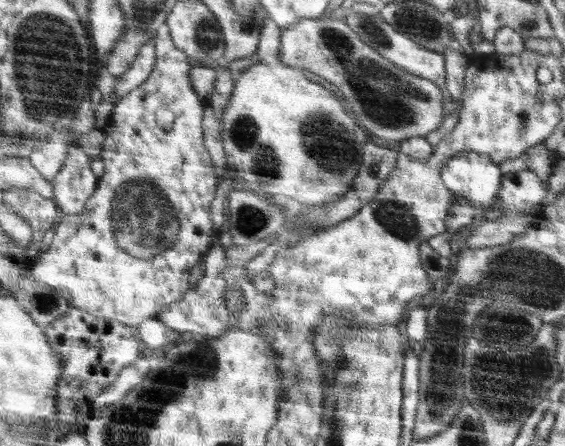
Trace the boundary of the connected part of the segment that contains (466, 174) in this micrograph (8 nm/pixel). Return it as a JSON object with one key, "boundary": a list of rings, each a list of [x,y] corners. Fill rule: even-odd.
{"boundary":[[[476,151],[447,158],[442,179],[447,188],[468,199],[480,216],[491,209],[489,205],[502,189],[499,164],[488,155]]]}

